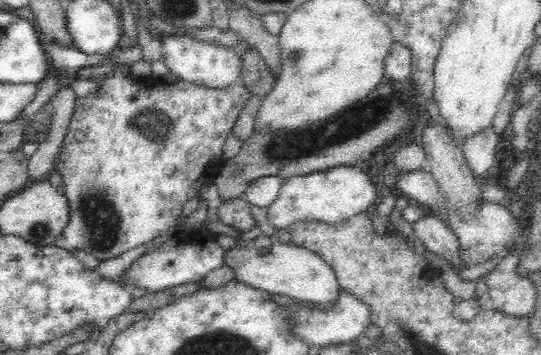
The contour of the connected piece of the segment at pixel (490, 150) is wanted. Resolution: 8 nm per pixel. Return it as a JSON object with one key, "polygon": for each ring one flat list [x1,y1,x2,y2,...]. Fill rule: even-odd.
{"polygon":[[493,127,483,130,467,138,462,144,459,144,466,163,475,176,485,177,487,172,497,164,496,145,498,145,499,136,493,131]]}

